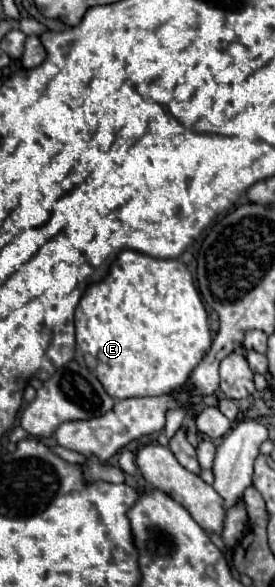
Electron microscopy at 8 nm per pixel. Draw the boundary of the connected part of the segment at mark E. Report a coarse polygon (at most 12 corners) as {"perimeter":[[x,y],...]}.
{"perimeter":[[122,251],[74,317],[114,399],[164,395],[210,349],[188,267]]}

